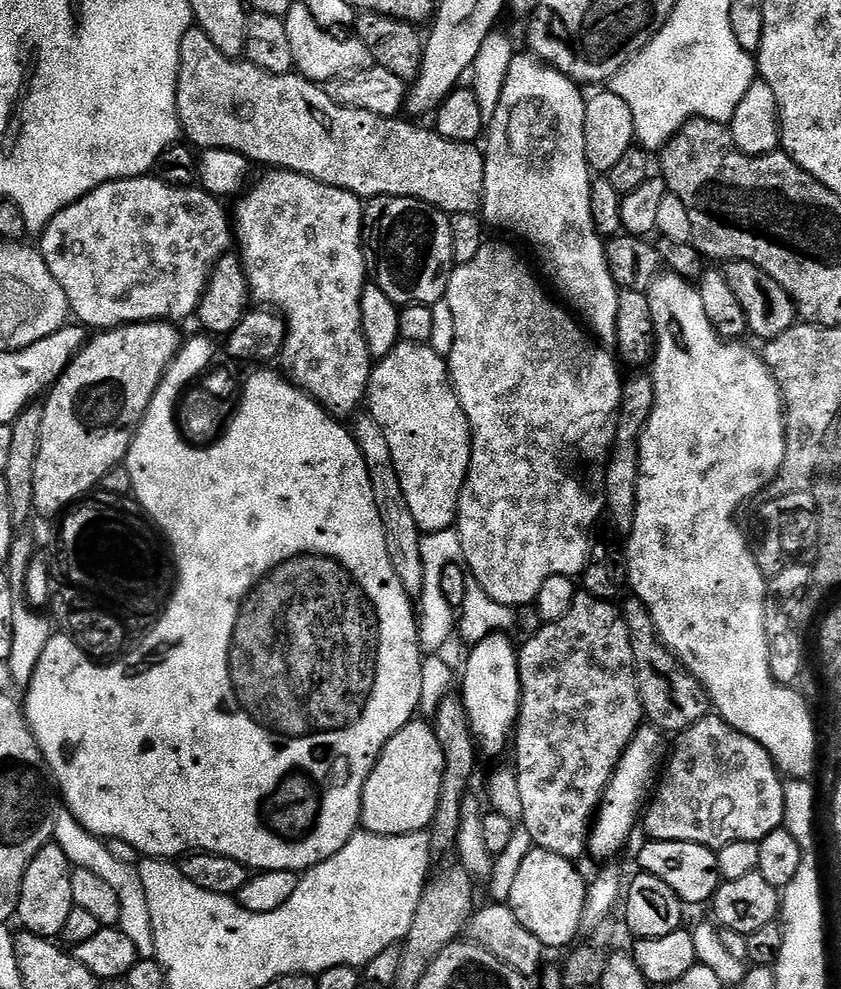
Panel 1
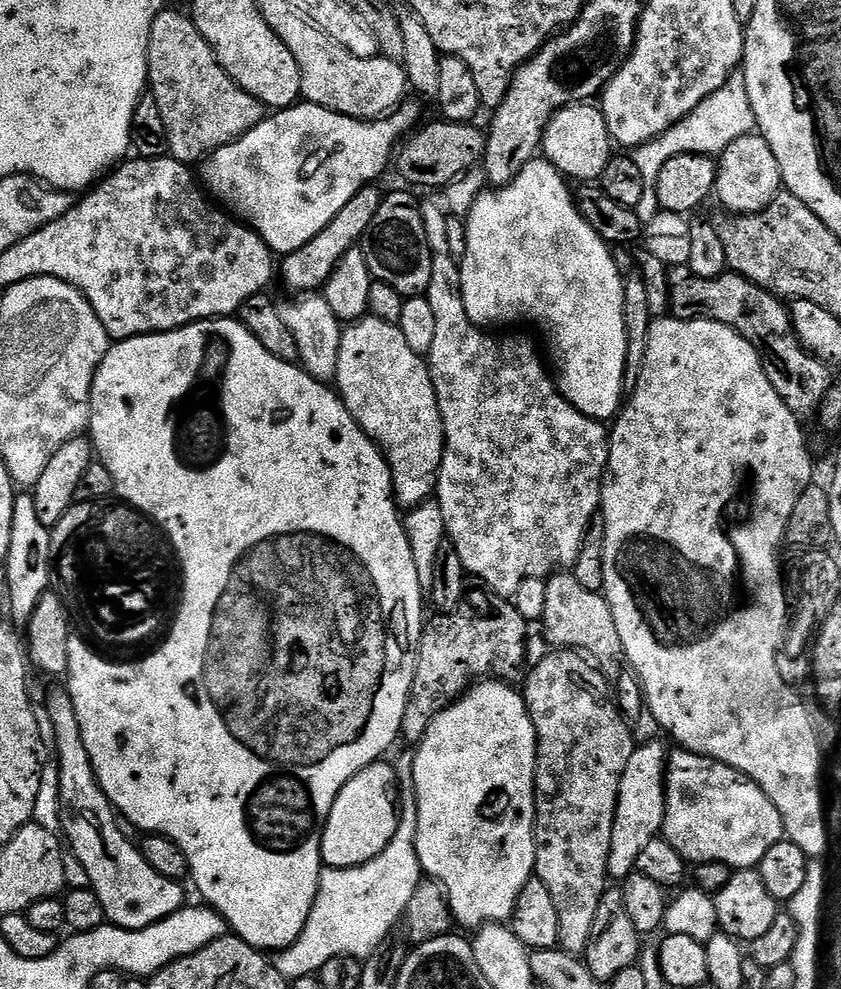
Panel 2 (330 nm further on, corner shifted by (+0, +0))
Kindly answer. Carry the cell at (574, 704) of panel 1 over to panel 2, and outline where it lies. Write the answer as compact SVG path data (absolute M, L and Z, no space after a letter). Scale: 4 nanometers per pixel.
M552 650L542 659L531 665L532 673L523 681L522 695L530 718L536 727L536 870L535 879L546 882L546 890L550 890L550 898L558 910L559 947L565 952L582 954L590 942L590 929L594 926L594 914L598 910L598 902L602 902L604 893L610 884L608 859L610 858L610 838L614 834L614 814L618 806L618 790L622 782L622 773L626 771L626 762L630 762L630 754L634 754L636 741L632 738L632 730L623 711L614 699L610 682L604 677L599 667L593 666L581 653L575 650Z

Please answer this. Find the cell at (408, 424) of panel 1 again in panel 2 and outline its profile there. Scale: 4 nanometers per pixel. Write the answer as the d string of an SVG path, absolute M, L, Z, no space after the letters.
M370 315L363 320L351 321L342 331L334 388L360 429L375 440L376 447L384 453L392 475L392 495L396 497L397 505L401 509L411 510L433 499L444 453L442 414L438 410L438 398L434 394L428 361L410 350L400 325L382 322Z

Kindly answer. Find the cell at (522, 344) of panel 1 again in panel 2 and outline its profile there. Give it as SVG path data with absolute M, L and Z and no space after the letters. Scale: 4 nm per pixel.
M425 203L420 210L422 222L426 226L426 242L430 242L432 251L432 273L426 295L431 308L434 309L435 319L434 346L430 346L430 354L426 359L434 382L434 394L438 398L438 410L442 414L442 426L444 427L444 453L440 473L436 479L434 496L442 510L442 518L446 518L447 539L454 546L454 550L458 550L458 558L462 558L465 573L469 577L477 576L484 583L481 585L487 591L496 592L505 598L512 598L515 597L519 586L526 579L545 579L557 570L568 570L575 564L578 554L582 550L584 536L601 511L600 491L604 485L610 432L601 421L586 418L586 414L582 414L573 404L566 402L566 398L556 387L555 379L550 375L546 364L546 369L544 369L544 364L540 361L540 356L530 341L515 340L512 336L506 337L505 340L495 340L492 337L495 335L489 334L485 329L478 328L470 322L470 318L466 314L466 306L462 302L460 265L450 254L450 245L446 243L446 222L449 213L439 203L437 204Z

